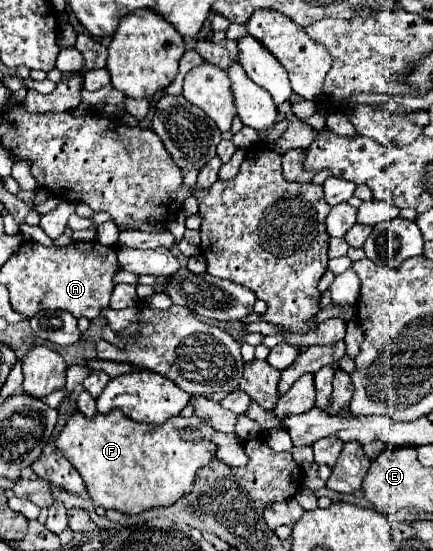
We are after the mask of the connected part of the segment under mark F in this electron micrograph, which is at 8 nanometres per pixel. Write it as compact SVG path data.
M118 409L106 415L98 413L92 419L84 417L80 411L74 411L58 433L58 437L54 439L54 443L62 451L62 455L72 463L72 467L82 475L86 491L96 505L132 515L152 507L172 505L178 497L182 497L182 493L188 493L190 485L194 483L196 471L208 465L214 457L214 433L214 429L210 429L204 421L198 421L196 417L172 417L164 425L148 425L128 419Z

